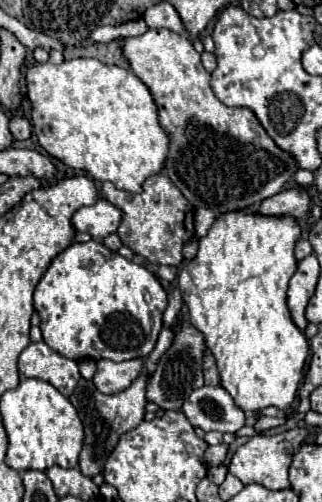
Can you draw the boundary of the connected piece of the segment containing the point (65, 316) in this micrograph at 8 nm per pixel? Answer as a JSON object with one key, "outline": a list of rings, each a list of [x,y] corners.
{"outline":[[[94,239],[86,243],[72,243],[66,247],[48,267],[34,289],[34,309],[40,315],[40,329],[44,343],[54,347],[68,359],[112,359],[126,361],[136,357],[148,357],[156,345],[162,329],[162,313],[166,309],[166,291],[160,281],[144,267],[116,251],[110,251],[104,243]]]}

